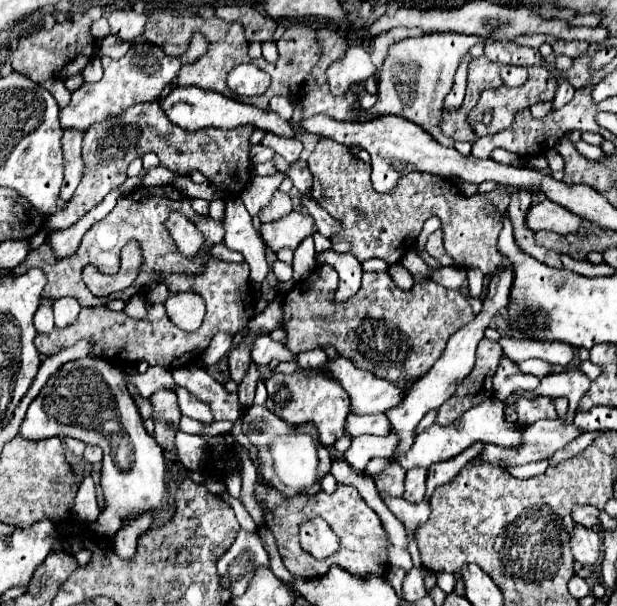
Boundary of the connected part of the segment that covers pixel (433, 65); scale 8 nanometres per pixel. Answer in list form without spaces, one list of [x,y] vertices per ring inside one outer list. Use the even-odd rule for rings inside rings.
[[[428,33],[390,45],[388,57],[380,69],[378,103],[366,111],[366,119],[380,117],[384,113],[400,115],[426,129],[440,145],[453,147],[454,141],[442,133],[442,101],[452,89],[454,73],[460,65],[460,59],[472,45],[478,43],[486,43],[486,39],[462,33]]]

